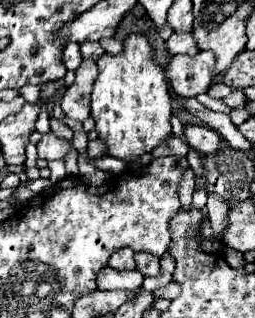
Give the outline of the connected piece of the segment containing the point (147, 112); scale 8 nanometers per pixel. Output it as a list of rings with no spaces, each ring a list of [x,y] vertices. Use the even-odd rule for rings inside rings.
[[[129,33],[123,39],[123,51],[117,55],[105,53],[99,61],[99,75],[93,85],[93,99],[91,99],[91,117],[95,119],[95,129],[99,137],[107,143],[109,155],[123,159],[123,161],[135,161],[139,155],[153,151],[169,133],[171,133],[171,97],[169,97],[169,85],[165,79],[165,71],[155,59],[155,49],[147,35],[143,33]]]

